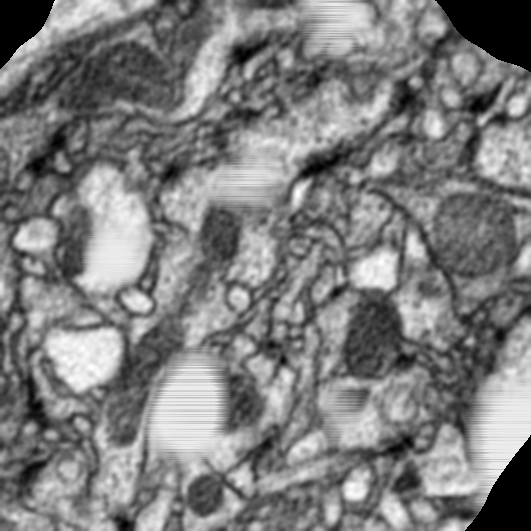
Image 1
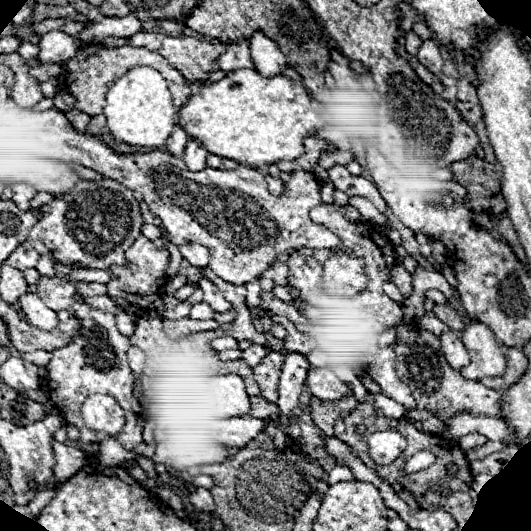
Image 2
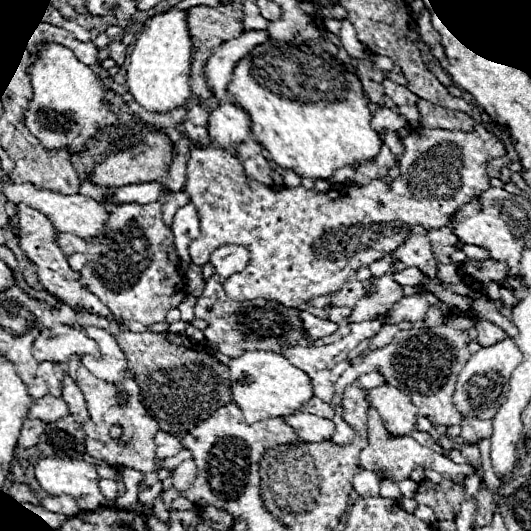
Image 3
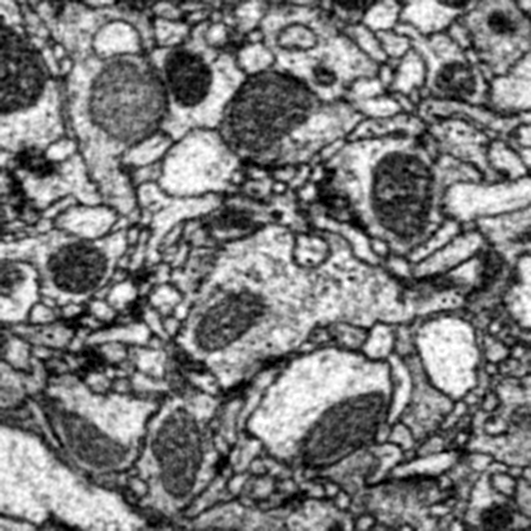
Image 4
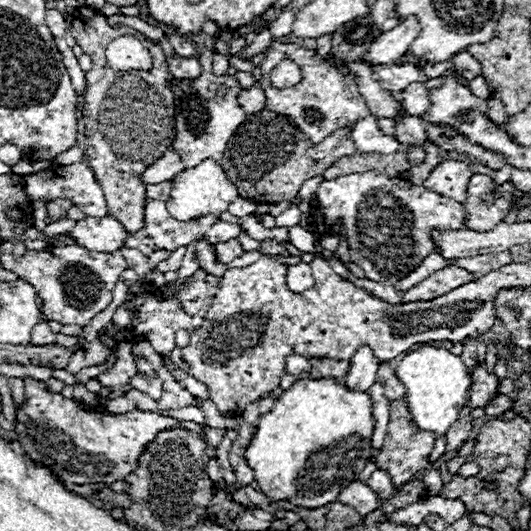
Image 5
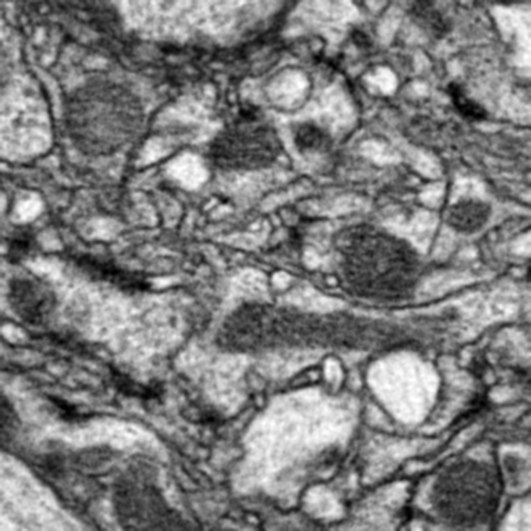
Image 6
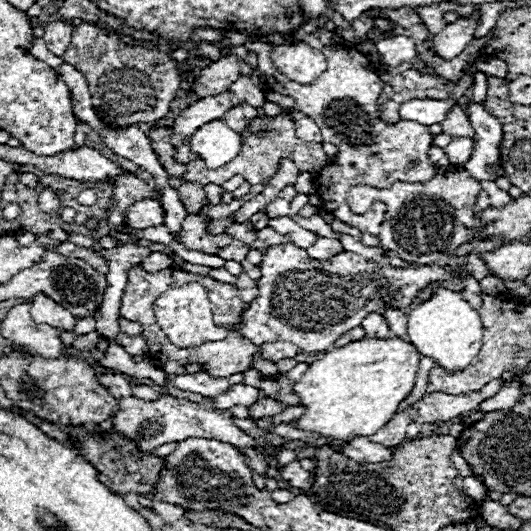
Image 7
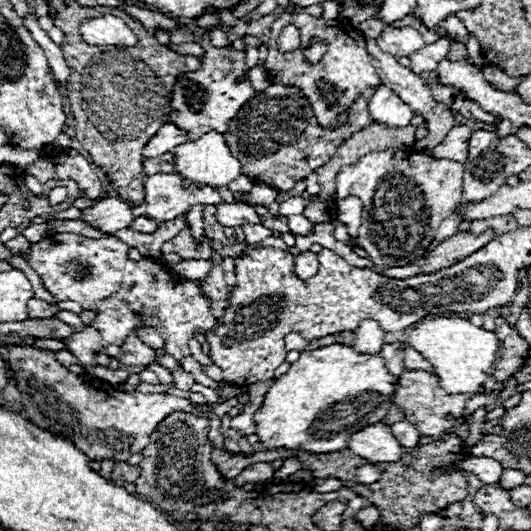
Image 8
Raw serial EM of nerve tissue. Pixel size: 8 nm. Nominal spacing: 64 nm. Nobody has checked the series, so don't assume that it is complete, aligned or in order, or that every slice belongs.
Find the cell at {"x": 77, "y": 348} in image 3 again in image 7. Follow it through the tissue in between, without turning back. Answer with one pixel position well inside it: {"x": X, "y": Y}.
{"x": 451, "y": 42}

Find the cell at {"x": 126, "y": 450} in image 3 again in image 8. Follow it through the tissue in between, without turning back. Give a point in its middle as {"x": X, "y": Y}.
{"x": 345, "y": 73}

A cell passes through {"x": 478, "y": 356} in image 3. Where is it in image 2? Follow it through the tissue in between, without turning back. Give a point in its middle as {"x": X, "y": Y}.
{"x": 487, "y": 359}

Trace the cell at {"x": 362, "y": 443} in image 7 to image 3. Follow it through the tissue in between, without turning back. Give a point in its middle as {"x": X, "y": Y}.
{"x": 268, "y": 6}

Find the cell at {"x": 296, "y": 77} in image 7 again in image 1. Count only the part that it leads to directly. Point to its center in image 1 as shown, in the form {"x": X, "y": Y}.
{"x": 399, "y": 408}

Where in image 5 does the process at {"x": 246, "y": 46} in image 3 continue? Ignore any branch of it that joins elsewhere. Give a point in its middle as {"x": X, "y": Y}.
{"x": 380, "y": 408}

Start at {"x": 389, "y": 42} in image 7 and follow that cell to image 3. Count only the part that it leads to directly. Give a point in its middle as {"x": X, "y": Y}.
{"x": 53, "y": 374}

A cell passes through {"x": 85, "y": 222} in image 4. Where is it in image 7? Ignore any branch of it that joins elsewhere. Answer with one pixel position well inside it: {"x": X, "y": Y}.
{"x": 145, "y": 214}

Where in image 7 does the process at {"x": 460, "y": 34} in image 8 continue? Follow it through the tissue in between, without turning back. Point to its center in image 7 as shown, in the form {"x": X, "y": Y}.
{"x": 434, "y": 17}

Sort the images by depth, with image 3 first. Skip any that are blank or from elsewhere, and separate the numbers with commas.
3, 4, 5, 8, 1, 6, 2, 7

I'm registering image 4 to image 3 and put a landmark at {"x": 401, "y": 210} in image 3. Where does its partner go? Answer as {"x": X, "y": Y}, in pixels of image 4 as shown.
{"x": 183, "y": 388}

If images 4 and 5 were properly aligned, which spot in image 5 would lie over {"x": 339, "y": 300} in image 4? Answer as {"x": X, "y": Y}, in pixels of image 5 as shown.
{"x": 321, "y": 326}

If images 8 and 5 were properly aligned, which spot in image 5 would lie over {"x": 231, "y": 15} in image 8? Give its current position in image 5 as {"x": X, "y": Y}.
{"x": 229, "y": 42}

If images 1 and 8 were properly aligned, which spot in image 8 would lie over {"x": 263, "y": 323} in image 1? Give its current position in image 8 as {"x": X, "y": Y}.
{"x": 315, "y": 232}

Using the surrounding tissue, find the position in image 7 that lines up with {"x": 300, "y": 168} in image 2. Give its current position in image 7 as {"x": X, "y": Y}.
{"x": 281, "y": 377}

